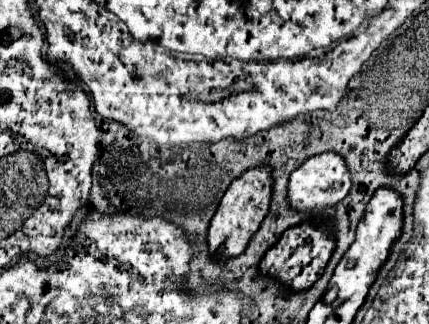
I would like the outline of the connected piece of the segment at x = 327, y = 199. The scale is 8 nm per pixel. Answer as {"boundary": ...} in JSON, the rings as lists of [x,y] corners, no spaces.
{"boundary":[[[323,152],[305,160],[289,178],[289,204],[299,212],[321,212],[327,206],[341,202],[351,190],[351,174],[345,166],[345,158],[337,152]]]}

